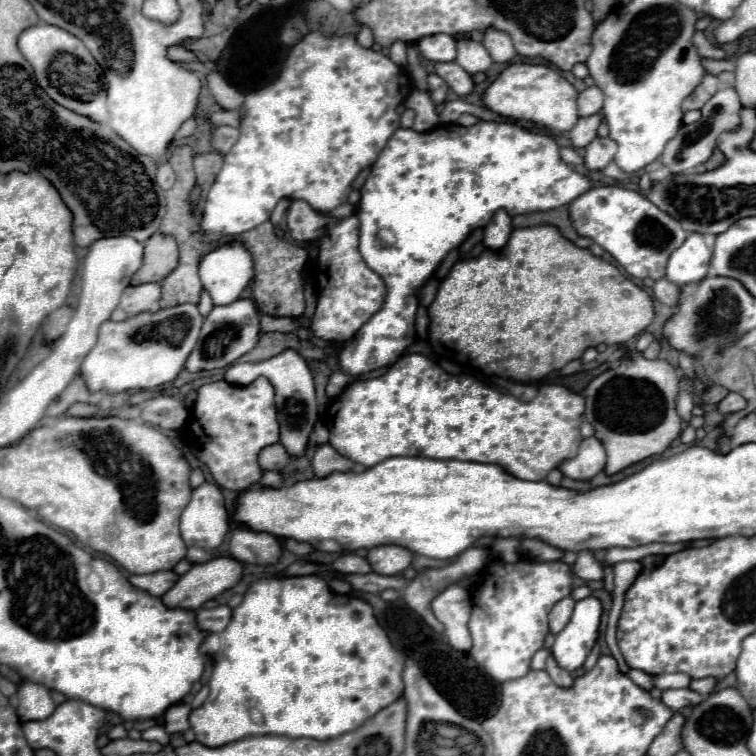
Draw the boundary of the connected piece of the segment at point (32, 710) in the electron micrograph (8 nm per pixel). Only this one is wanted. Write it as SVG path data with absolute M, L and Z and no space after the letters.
M23 680L17 686L17 698L19 698L19 716L21 720L43 720L47 716L51 716L51 712L55 710L55 702L51 700L51 694L45 686Z

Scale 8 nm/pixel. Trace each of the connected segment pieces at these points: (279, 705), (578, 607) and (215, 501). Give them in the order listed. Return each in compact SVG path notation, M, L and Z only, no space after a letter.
M293 576L293 578L267 578L267 580L257 580L253 586L249 586L247 594L243 596L243 602L233 610L233 618L229 626L219 634L221 638L221 652L217 656L217 664L213 668L213 674L209 678L209 696L207 700L195 708L189 716L191 728L197 736L197 742L217 748L247 736L261 736L261 734L279 734L287 738L315 738L315 740L329 740L335 736L341 736L345 732L351 732L359 728L367 718L371 718L377 710L389 706L403 694L403 662L405 656L393 648L389 642L385 630L377 624L373 610L367 602L353 598L353 596L341 596L333 594L327 586L327 582L319 576Z
M593 596L583 598L575 604L569 624L555 636L551 648L553 658L563 670L577 670L583 666L589 650L593 648L601 622L601 602Z
M203 482L193 490L191 502L181 514L181 538L187 546L217 548L229 532L229 514L217 484Z

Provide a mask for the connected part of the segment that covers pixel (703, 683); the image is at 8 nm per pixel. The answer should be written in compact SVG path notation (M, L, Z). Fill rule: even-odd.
M701 678L701 680L691 680L689 688L691 688L691 690L695 690L695 692L699 692L699 694L703 694L703 696L707 696L707 694L713 690L715 682L717 682L717 678Z

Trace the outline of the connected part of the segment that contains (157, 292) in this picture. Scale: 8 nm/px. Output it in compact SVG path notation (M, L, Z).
M147 282L141 286L127 286L119 306L111 314L111 320L119 322L125 318L133 318L133 314L157 310L157 302L161 298L161 284L159 282Z

